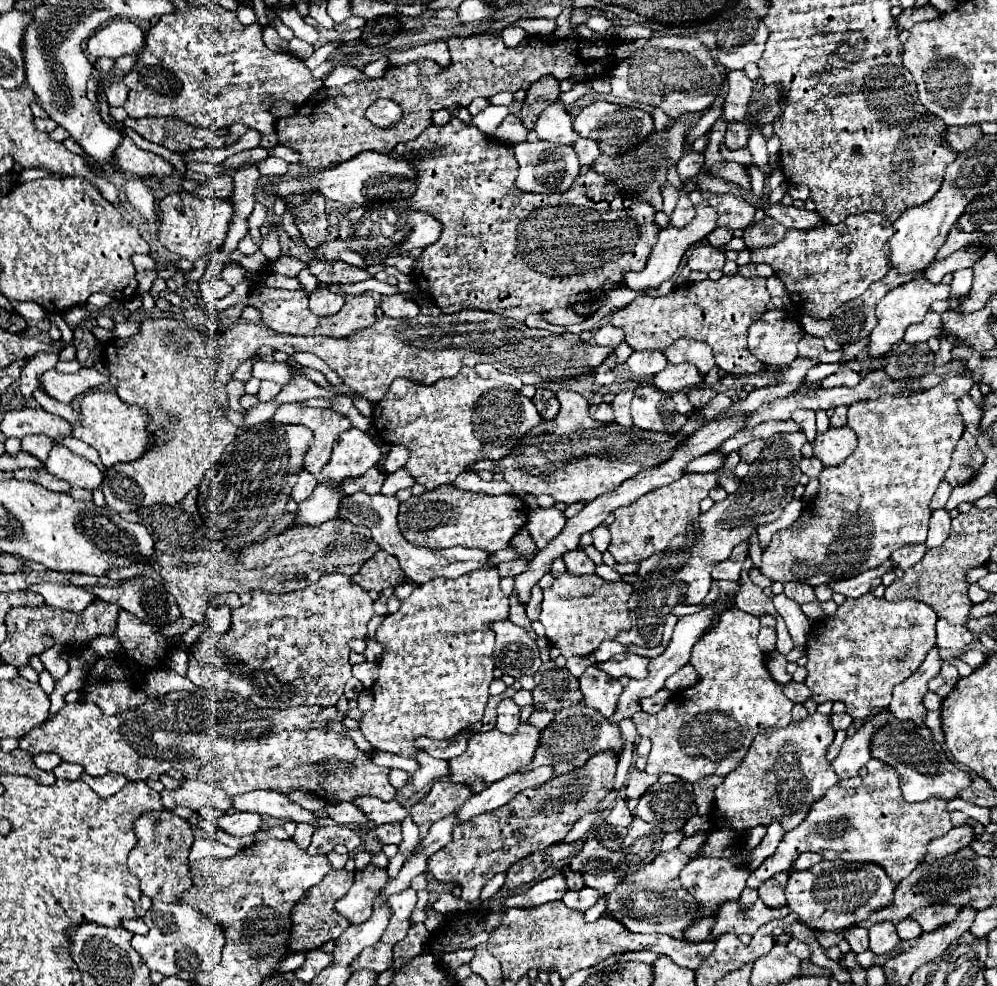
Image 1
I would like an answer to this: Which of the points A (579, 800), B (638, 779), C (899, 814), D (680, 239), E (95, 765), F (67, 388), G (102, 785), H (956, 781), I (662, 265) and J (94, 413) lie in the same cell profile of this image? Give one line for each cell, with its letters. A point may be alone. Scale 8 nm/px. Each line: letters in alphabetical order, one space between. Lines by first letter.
A
B
C
D I
E
F
G
H
J

